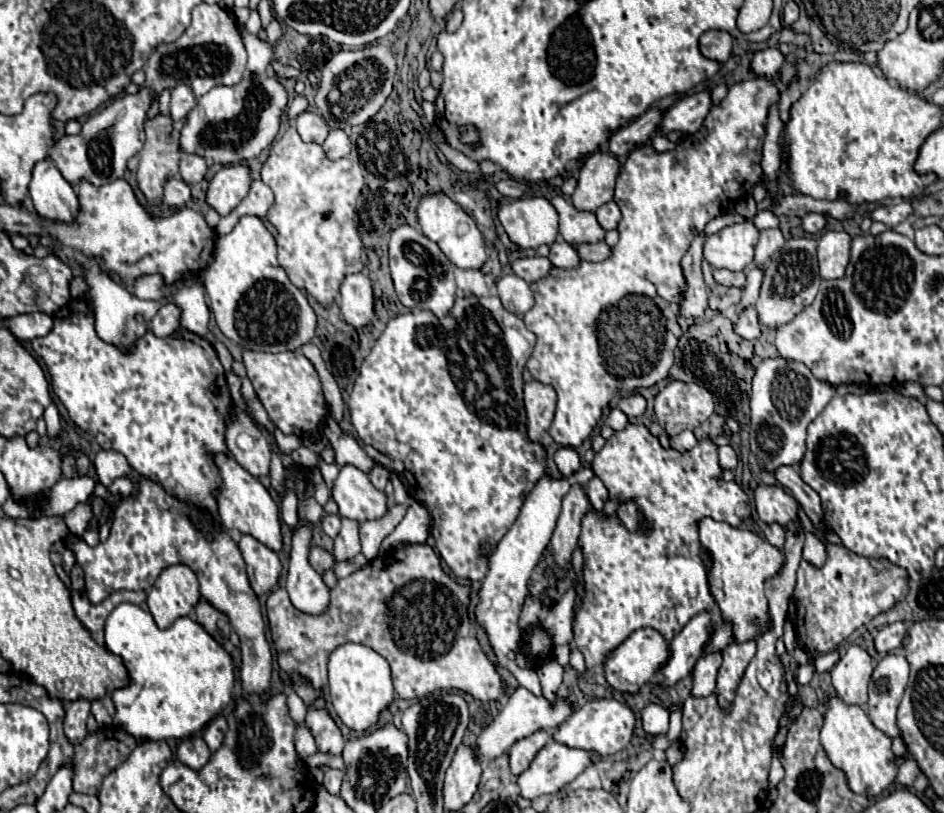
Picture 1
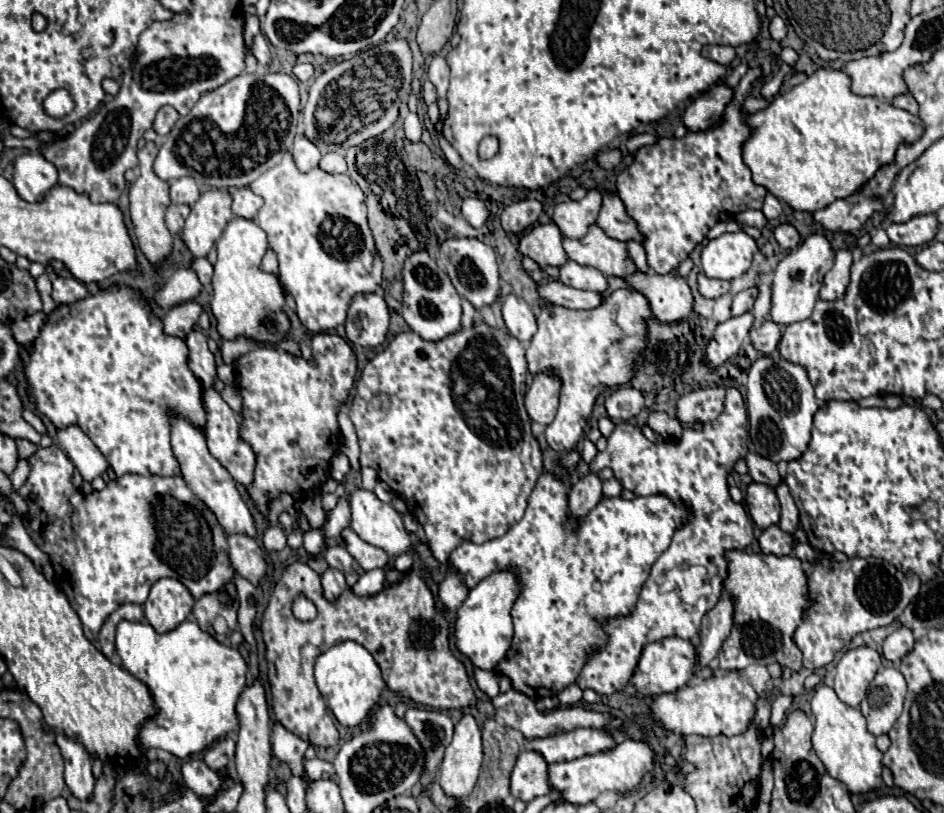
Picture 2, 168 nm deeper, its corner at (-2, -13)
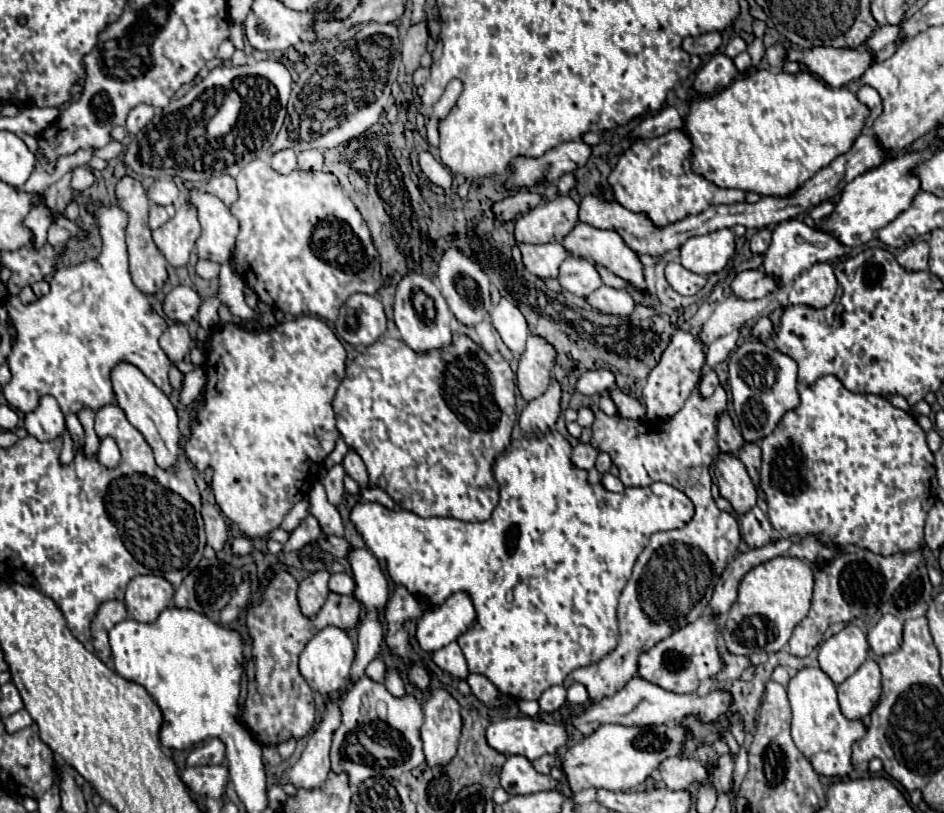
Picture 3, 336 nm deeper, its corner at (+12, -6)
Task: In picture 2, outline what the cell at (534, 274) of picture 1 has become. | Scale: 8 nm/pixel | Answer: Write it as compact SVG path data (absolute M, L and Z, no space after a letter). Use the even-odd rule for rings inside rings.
M548 278L546 282L540 282L536 292L544 302L566 306L566 308L590 310L590 308L600 304L600 294L586 292L586 290L576 290L576 288L570 288L570 286L562 284L560 280L552 280L552 278Z

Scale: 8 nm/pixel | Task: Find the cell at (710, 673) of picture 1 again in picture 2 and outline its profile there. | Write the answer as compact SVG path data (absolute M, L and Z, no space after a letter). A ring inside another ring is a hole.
M728 550L728 576L724 580L724 590L732 598L734 604L734 626L730 636L720 648L718 668L720 670L742 670L750 664L772 664L778 662L782 666L792 668L792 672L802 670L802 652L794 644L794 630L802 622L802 610L808 606L808 590L806 590L806 572L810 564L800 562L794 556L774 556L774 554L754 554L746 550Z

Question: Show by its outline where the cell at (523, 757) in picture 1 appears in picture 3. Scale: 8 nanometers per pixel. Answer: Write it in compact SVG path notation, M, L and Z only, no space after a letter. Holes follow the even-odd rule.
M510 755L502 767L500 785L508 795L526 795L538 791L554 791L560 783L550 775L538 773L526 757Z

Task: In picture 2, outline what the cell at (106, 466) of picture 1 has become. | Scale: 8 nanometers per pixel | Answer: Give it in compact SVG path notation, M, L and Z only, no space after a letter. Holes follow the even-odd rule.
M78 426L58 430L56 442L68 454L68 458L74 462L76 470L86 482L92 482L98 476L106 476L110 468L108 460Z

